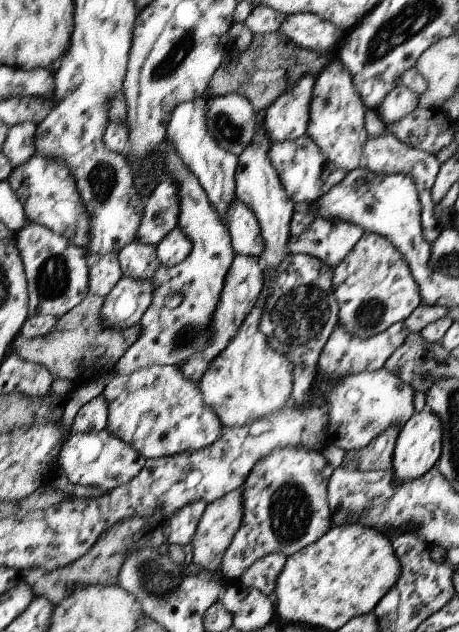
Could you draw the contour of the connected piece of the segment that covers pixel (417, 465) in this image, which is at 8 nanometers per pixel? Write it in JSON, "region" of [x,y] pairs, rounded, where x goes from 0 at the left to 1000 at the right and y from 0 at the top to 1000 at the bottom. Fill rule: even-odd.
{"region":[[[939,649],[902,652],[900,658],[871,677],[858,709],[854,742],[861,756],[898,761],[935,747],[954,734],[963,714],[963,671],[959,661]]]}

